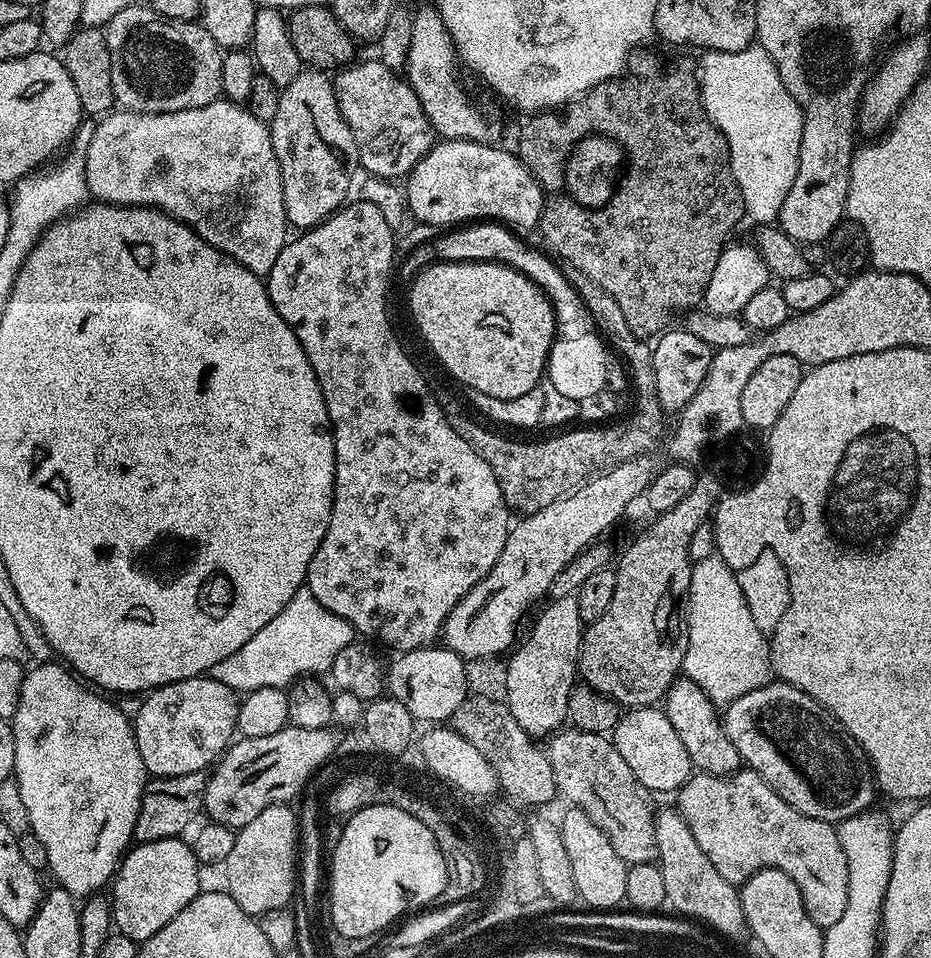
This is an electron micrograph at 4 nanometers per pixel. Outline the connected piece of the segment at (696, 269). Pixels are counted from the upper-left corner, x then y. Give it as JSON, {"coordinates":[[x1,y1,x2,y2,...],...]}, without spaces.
{"coordinates":[[637,50,632,53,626,65,626,74,617,79,596,84,589,92,576,100,571,100,569,104,533,115,529,119,532,121,520,132,518,155,544,192,544,209,540,215,538,232,544,235,545,242,549,244,547,247,573,273,581,272,586,279,593,280,601,288,601,293,605,297,616,301,633,334,641,338,652,338,663,333,673,323,671,322,672,312,678,311,679,308,695,309,703,301,704,291,710,282,710,274,714,274,714,266,718,266,720,252,729,243,728,235,735,230,736,223,740,219,745,219,746,213,742,190,738,190,738,182,730,166,726,138,714,121,700,110,695,84,692,84,691,77,687,73,664,73,665,61,652,52,644,51,648,50]]}

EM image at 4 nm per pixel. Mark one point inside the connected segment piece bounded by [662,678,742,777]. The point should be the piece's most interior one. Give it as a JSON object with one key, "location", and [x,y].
{"location":[699,725]}

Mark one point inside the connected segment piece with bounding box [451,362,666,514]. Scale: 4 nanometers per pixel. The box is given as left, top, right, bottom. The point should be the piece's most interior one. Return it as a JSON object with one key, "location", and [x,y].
{"location":[530,476]}

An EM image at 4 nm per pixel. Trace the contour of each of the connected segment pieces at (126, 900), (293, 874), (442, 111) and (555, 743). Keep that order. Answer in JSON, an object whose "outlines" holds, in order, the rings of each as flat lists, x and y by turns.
{"outlines":[[[175,838,137,843,120,861,110,884,111,923,119,935,137,942,149,940,200,895,202,866,192,853,191,843,182,841]],[[288,804,266,806,258,818,246,822,236,833,234,851,226,865,228,871,228,895,242,906,242,910,253,918,259,918,266,912,276,912,279,908,287,908,293,903,292,895,298,892,298,812]],[[433,6,419,8,413,13,412,40,409,53,404,58,408,73,406,79,422,102,423,112,432,129,443,139,478,141,480,144,497,143,499,124,488,118,470,100,460,78,459,52,455,42,442,22,440,12]],[[568,726,555,733,547,741,546,751,550,766,554,770,559,795,565,796,571,807,581,808,586,818,590,818,590,822,594,822,594,826,598,826,598,830,602,830,602,834,610,838,610,846,614,846,618,858,622,858,629,866,653,863,658,856,656,848,657,809,652,808,653,793,649,792,646,786,642,786,638,778,634,778,634,770,626,766,626,758,618,754,616,745,611,739,598,732,580,732,577,728]]]}

